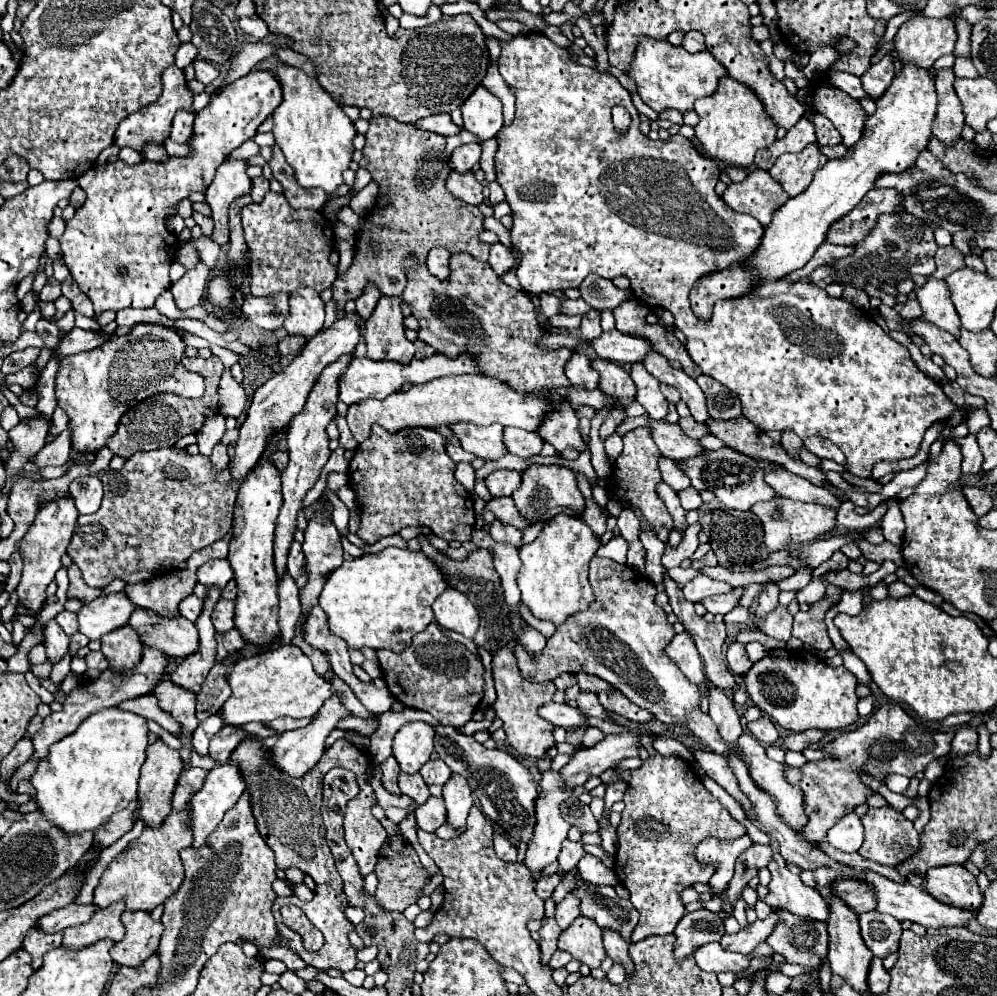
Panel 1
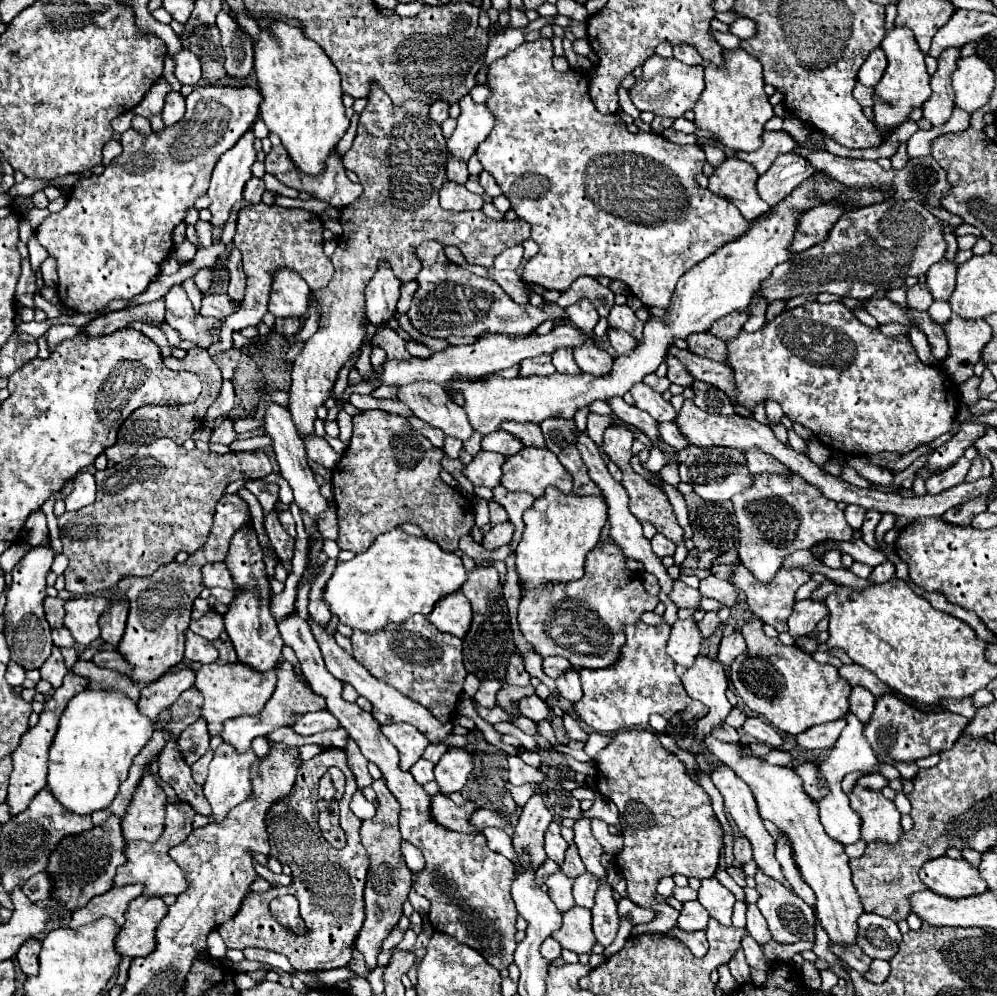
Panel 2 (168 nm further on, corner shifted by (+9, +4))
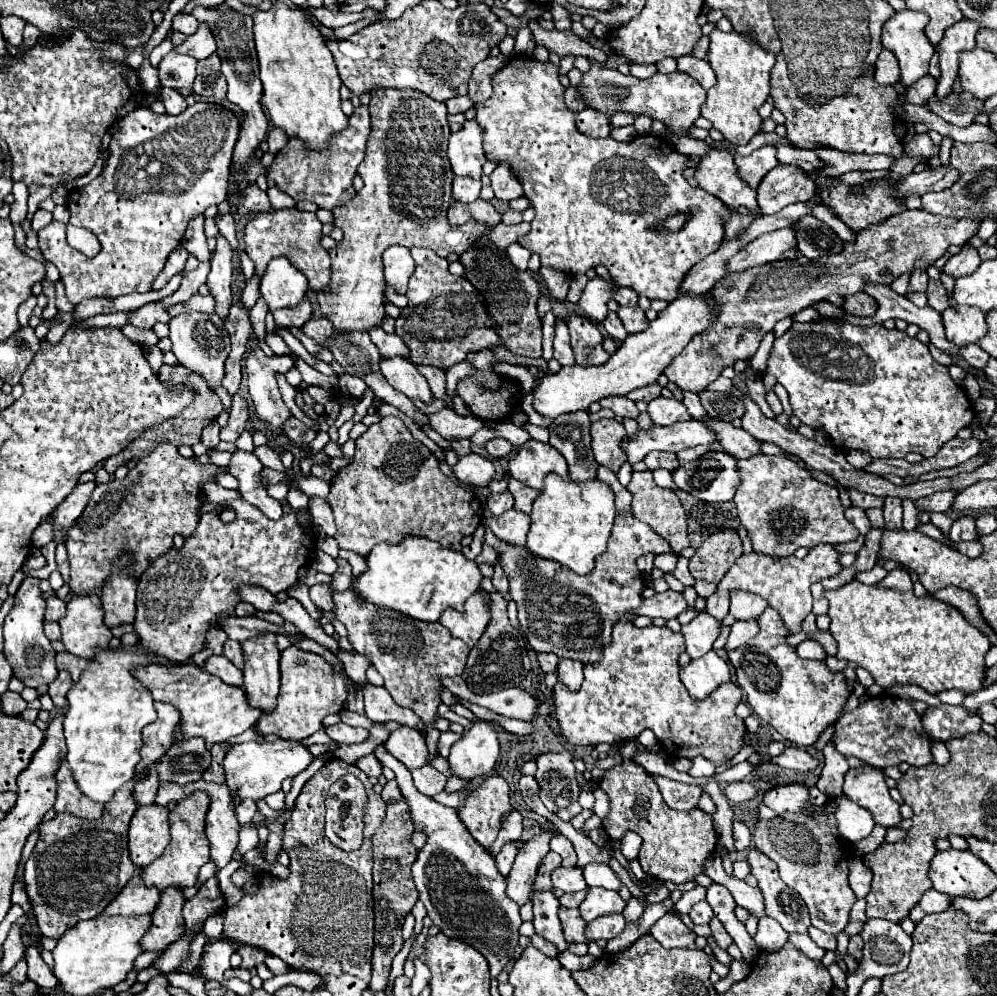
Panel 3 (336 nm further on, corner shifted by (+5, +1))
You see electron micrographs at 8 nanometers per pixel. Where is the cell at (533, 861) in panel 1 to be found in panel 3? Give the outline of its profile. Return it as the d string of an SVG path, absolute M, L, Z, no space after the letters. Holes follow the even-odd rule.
M583 889L583 891L577 891L577 893L567 893L567 895L561 897L561 903L563 903L565 907L579 907L581 901L585 899L587 891L589 891L589 889Z

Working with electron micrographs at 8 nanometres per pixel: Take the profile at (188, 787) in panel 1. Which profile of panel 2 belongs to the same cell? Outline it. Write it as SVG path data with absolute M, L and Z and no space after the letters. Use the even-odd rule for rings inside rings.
M209 749L209 752L207 752L203 758L199 758L199 760L191 766L193 780L195 780L199 786L203 786L203 784L205 784L205 778L207 778L207 766L209 766L211 758L213 758L213 752Z

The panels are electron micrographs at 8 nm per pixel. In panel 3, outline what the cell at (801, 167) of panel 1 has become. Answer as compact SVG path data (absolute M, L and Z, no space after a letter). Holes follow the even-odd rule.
M777 165L757 187L757 203L763 215L773 215L783 207L815 199L815 183L797 167Z

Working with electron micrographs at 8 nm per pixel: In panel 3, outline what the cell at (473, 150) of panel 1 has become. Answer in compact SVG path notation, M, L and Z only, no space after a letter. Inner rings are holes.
M455 177L453 181L453 199L459 203L471 203L479 197L481 181L469 177Z

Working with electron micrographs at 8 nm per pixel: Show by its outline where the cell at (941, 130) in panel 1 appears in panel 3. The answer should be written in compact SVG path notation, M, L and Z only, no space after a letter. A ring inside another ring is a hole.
M961 19L953 27L949 27L935 47L939 53L939 65L941 65L941 79L937 85L937 97L943 99L959 73L959 53L975 47L975 35L979 31L979 23L973 19Z

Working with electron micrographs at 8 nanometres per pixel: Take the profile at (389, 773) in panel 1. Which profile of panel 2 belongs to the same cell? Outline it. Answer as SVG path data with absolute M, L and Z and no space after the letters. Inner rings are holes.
M373 780L373 790L377 794L377 814L371 820L365 820L359 836L361 836L361 844L365 846L367 854L369 854L369 872L367 872L367 882L365 882L365 922L363 928L357 936L357 948L363 952L367 968L373 970L377 966L377 954L379 954L379 946L381 942L389 936L389 932L393 930L393 926L397 924L399 916L403 914L403 902L409 896L411 884L413 884L413 874L407 868L403 854L401 854L401 834L399 834L399 802L395 800L395 796L389 792L389 788L385 786L385 780Z

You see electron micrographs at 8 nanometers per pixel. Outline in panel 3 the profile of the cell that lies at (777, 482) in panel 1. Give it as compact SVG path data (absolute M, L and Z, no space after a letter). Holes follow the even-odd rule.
M705 417L703 423L711 431L715 431L721 447L735 459L747 459L747 457L753 457L759 453L759 441L755 437L751 437L747 431L743 431L741 427L735 427L727 421L719 421L713 417Z

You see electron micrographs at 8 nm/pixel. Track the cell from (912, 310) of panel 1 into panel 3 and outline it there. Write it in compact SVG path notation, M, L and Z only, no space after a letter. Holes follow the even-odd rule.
M929 279L929 289L927 289L927 297L929 297L929 305L935 309L935 311L943 311L949 307L949 293L947 289L943 287L943 283L937 279Z

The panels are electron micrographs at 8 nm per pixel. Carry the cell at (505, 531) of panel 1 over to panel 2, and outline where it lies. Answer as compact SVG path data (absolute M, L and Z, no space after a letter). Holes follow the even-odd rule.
M489 500L489 512L491 512L491 516L489 516L491 526L507 522L507 512L503 512L503 508L497 502L493 502L493 500Z

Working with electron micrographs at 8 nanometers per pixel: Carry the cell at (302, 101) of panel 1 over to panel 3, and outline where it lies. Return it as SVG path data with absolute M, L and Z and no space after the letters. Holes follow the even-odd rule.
M275 1L271 11L253 13L251 17L259 59L259 79L263 81L263 109L267 109L271 123L283 129L289 137L299 137L309 149L325 149L329 145L329 139L347 127L347 115L341 111L341 79L323 35L303 9L291 9L283 1Z

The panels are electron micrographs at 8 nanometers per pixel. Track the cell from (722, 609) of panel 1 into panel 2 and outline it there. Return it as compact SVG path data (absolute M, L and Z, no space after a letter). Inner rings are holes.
M675 580L673 584L673 592L669 596L677 608L697 608L701 602L701 594L695 588L689 588L687 584L683 584L681 580Z

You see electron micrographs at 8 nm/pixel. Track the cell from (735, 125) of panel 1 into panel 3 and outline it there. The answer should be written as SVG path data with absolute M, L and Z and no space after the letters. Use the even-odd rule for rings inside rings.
M713 29L711 45L707 53L707 61L715 71L717 83L707 91L707 101L701 107L701 115L713 123L717 131L725 135L725 139L733 145L747 145L753 135L761 131L761 117L757 109L769 97L769 73L775 65L775 57L771 51L759 47L759 43L745 33L723 33Z

